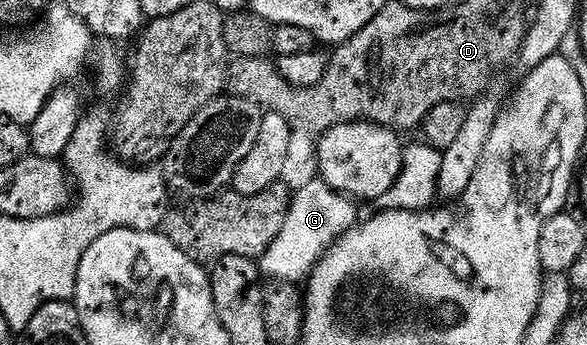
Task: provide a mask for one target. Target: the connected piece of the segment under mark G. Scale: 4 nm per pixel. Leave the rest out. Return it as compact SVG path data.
M320 178L294 191L280 235L259 259L260 271L276 281L304 283L332 244L358 223L357 206L354 199L329 187Z

